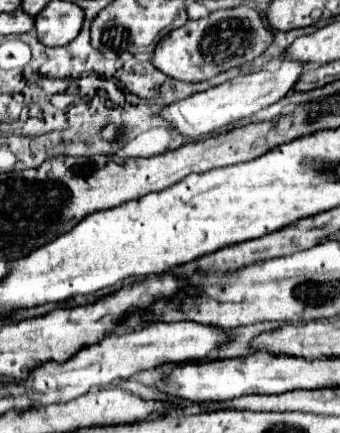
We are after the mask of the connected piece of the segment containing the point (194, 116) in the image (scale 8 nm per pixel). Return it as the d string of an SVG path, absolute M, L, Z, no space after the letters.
M283 61L281 67L275 71L257 71L257 73L249 73L249 75L239 75L239 77L233 77L217 87L211 87L207 91L195 93L187 99L181 99L181 101L175 101L175 103L163 107L157 113L157 117L167 121L171 125L171 129L175 129L179 135L189 137L189 139L197 139L197 137L203 137L203 135L207 135L215 129L221 129L229 123L235 123L243 117L255 115L257 111L287 97L293 89L295 81L299 79L301 71L303 71L301 63Z

